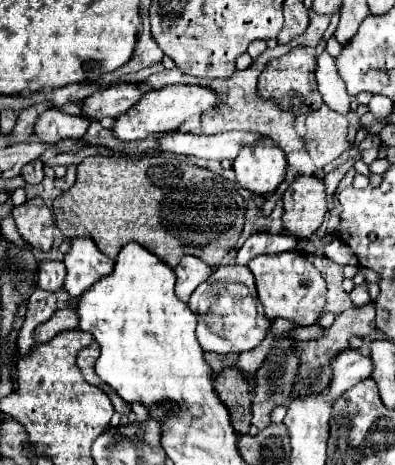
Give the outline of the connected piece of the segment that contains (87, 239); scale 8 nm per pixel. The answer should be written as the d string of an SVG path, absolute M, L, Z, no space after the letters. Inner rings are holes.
M91 236L69 238L69 252L63 264L67 266L65 288L73 298L79 298L91 282L97 282L103 274L111 272L113 260L99 252Z

